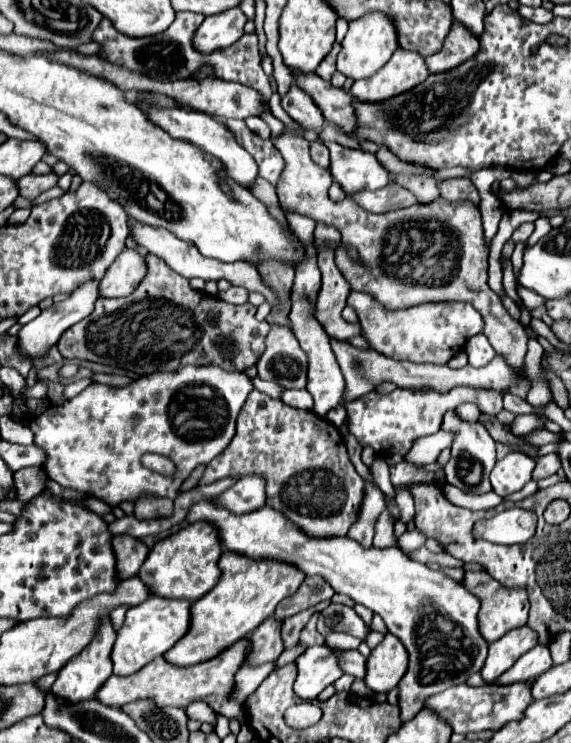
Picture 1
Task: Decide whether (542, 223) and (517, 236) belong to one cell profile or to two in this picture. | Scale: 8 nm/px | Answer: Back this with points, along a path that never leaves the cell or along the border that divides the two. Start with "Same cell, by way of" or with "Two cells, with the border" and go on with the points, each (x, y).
Two cells, with the border (526, 243), (528, 238), (530, 238), (530, 236), (532, 235), (532, 232), (534, 232), (535, 230), (534, 223)

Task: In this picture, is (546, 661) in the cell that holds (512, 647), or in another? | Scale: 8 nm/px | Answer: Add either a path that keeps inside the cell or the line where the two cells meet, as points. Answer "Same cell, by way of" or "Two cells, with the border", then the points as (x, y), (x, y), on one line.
Two cells, with the border (494, 683), (496, 678), (499, 678), (506, 670), (509, 670), (526, 652), (535, 648), (539, 643)

